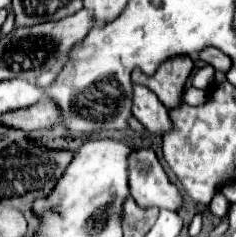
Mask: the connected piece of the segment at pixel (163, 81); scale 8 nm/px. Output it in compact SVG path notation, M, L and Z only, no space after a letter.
M177 55L159 65L155 75L145 75L141 69L133 71L133 81L149 87L159 101L167 107L173 109L181 105L181 93L183 85L193 69L193 61L187 55Z

